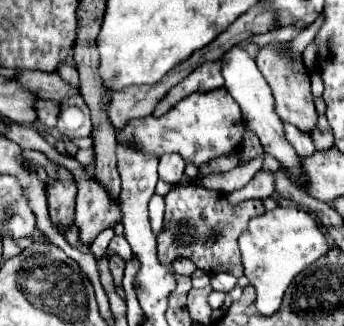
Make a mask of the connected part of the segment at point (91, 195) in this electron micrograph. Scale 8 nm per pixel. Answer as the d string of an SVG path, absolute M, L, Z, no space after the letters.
M62 156L60 164L72 172L78 186L74 222L80 228L80 240L92 244L106 226L120 222L120 202L112 202L112 198L104 194L104 186L98 186L96 178L84 178L84 166L76 158Z

